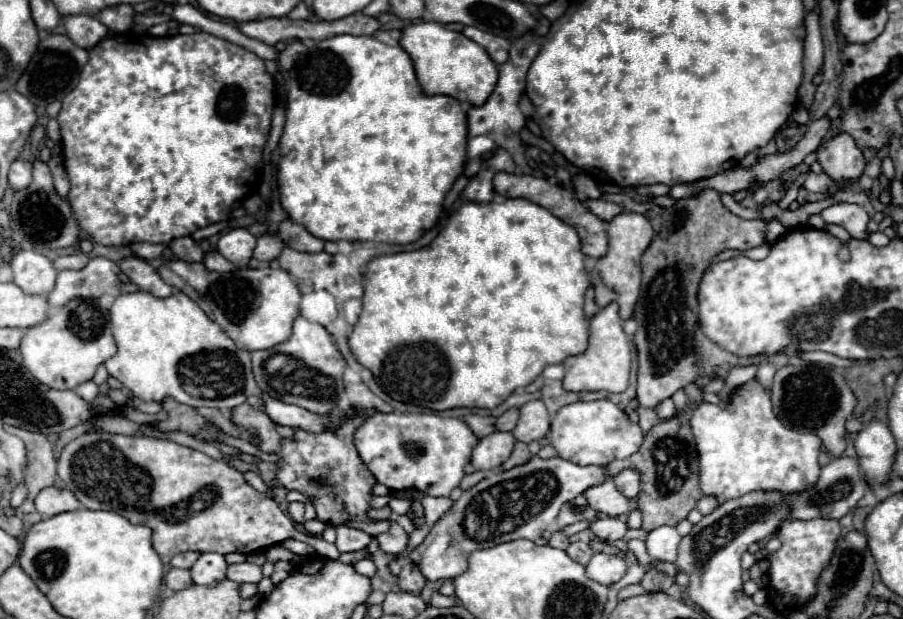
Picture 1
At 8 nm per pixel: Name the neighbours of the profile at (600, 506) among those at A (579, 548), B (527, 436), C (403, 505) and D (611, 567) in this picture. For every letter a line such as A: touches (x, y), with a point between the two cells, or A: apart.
A: apart
B: apart
C: apart
D: apart

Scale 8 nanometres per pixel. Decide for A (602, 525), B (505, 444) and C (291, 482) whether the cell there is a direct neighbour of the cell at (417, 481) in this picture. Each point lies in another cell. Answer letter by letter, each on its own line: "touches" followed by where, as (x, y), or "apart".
A: apart
B: touches (471, 453)
C: touches (359, 452)

